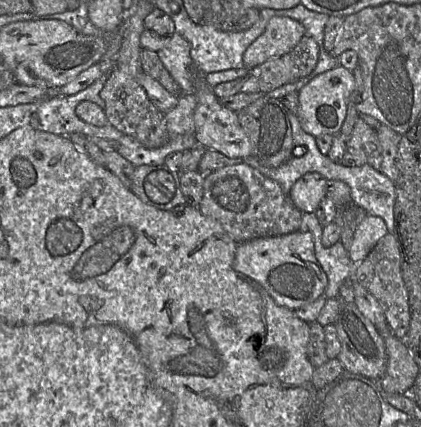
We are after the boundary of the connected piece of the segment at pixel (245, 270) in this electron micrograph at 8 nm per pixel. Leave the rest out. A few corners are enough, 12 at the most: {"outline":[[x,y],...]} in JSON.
{"outline":[[314,237],[239,243],[233,268],[292,311],[324,296]]}

